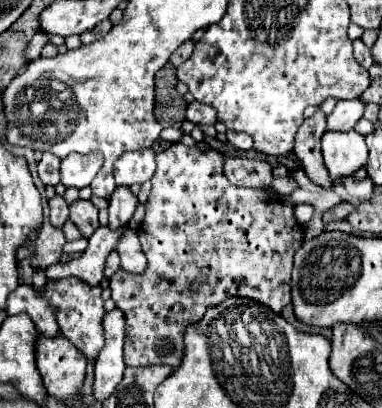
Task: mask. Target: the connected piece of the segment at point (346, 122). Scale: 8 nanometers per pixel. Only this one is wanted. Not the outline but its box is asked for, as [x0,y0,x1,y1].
[327,100,363,130]

